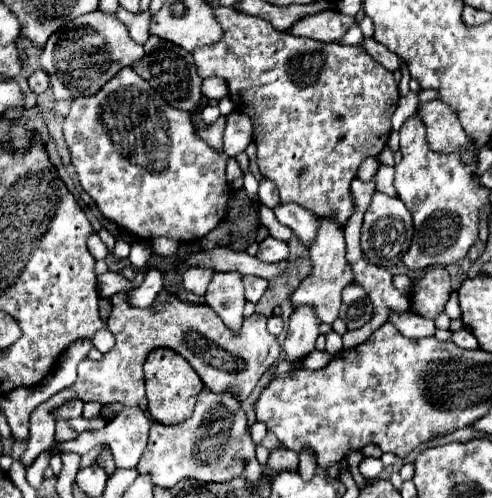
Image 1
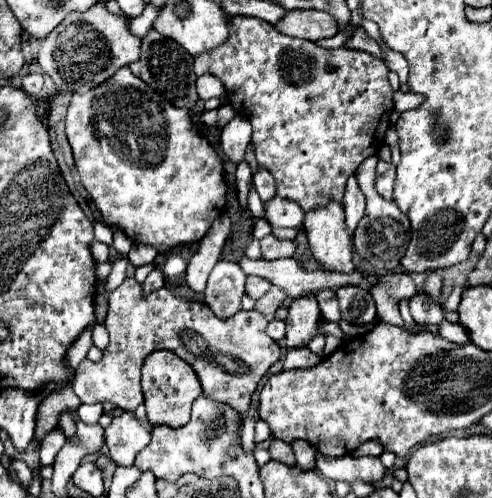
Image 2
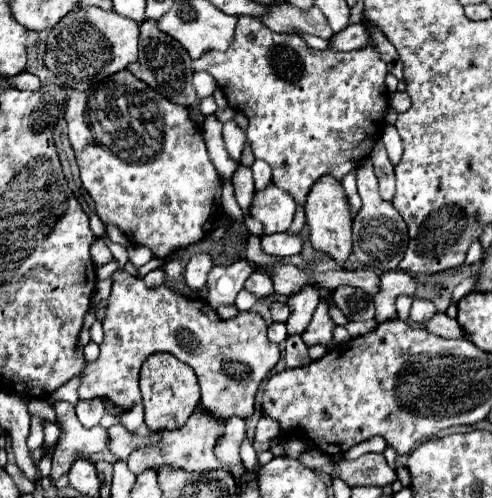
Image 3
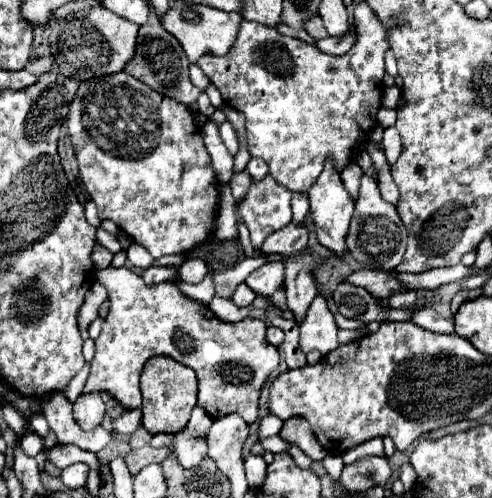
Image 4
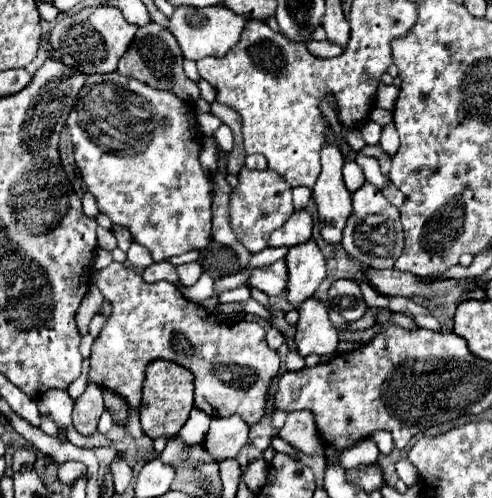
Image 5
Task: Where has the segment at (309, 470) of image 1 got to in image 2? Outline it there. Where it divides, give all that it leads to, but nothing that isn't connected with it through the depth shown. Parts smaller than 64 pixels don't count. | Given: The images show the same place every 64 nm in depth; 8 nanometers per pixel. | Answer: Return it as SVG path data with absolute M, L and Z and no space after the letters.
M298 440L296 444L292 444L292 452L296 456L296 464L300 464L304 470L312 470L314 468L314 454L316 454L316 450L308 442Z

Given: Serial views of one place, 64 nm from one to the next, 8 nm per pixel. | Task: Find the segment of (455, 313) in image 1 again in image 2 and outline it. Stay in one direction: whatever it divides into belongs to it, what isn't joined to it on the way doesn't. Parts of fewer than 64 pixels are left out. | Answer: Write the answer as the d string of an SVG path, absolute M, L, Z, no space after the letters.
M456 286L453 288L448 300L444 304L444 311L457 311L461 301L462 292L465 290L465 288L466 286Z

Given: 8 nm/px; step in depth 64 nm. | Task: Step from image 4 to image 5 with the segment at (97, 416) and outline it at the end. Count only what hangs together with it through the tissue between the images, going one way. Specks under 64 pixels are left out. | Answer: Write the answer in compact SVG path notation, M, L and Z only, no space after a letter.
M88 384L86 392L74 402L72 424L80 434L94 434L98 418L104 410L102 388L96 384Z

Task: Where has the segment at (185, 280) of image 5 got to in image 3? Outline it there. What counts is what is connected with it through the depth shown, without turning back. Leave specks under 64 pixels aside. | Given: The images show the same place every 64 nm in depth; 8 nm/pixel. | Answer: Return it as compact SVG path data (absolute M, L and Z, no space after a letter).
M196 254L196 256L192 256L190 262L186 264L186 270L184 270L186 284L192 290L202 288L206 284L210 268L212 268L212 256L208 256L208 254Z

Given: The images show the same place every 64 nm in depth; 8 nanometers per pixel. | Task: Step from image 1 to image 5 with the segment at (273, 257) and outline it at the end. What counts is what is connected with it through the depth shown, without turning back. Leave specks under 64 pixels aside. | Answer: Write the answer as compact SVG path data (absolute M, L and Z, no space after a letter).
M300 208L294 210L294 214L286 220L284 226L280 226L272 236L270 236L270 246L294 246L302 244L312 236L312 216Z

